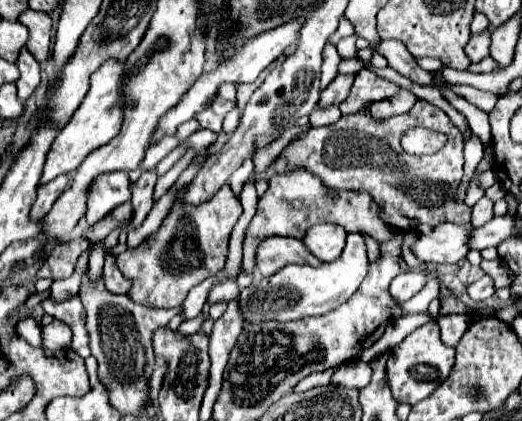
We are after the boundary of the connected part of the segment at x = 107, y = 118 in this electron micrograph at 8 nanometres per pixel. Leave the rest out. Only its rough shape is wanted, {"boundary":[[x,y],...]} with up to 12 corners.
{"boundary":[[109,60],[47,154],[41,184],[69,174],[123,122],[123,64]]}

